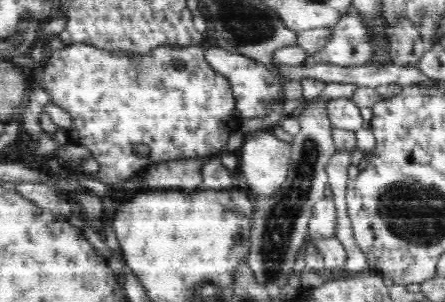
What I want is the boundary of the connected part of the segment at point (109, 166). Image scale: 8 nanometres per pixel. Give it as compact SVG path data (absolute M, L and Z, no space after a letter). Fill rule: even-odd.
M74 44L74 45L67 45L65 48L57 49L56 51L52 51L51 56L47 59L45 59L43 63L43 67L37 71L36 76L36 82L37 85L41 86L43 90L51 96L51 103L54 105L57 105L59 108L63 109L65 112L69 113L69 116L71 116L71 121L73 121L73 124L71 124L70 129L63 131L64 132L64 140L63 143L69 144L69 145L81 145L81 146L87 146L89 148L89 152L91 155L93 155L93 159L99 163L99 170L97 174L95 175L96 178L99 178L99 180L105 184L117 184L117 182L121 182L121 180L127 180L127 178L131 178L133 174L137 174L139 170L143 168L143 166L147 166L149 162L159 162L159 160L179 160L179 158L197 158L197 156L207 156L207 154L215 154L215 152L219 152L219 148L223 148L225 144L228 144L229 137L234 134L237 129L239 129L241 120L238 119L238 116L236 116L236 99L233 95L233 90L231 87L231 84L229 83L229 80L226 80L226 77L223 74L220 74L219 72L216 72L211 65L207 62L207 59L205 59L205 49L202 48L200 45L194 45L191 47L173 47L173 46L165 46L165 47L159 47L157 49L153 49L149 51L148 53L145 53L143 55L139 54L130 54L129 52L112 52L112 53L106 53L103 49L97 48L93 45L82 45L82 44ZM137 144L145 144L145 146L149 146L151 148L151 154L147 156L147 158L143 158L143 156L139 156L137 152L135 152L135 146Z

